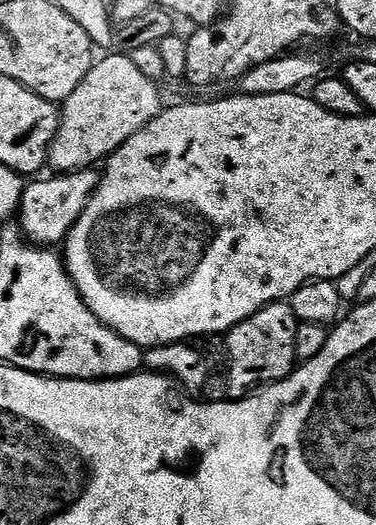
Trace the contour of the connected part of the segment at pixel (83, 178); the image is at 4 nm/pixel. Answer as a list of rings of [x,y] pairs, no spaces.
[[[94,169],[68,171],[53,176],[55,179],[35,178],[27,182],[22,189],[22,205],[20,208],[20,231],[31,244],[47,249],[61,244],[76,221],[84,213],[88,201],[98,188],[99,172]]]

